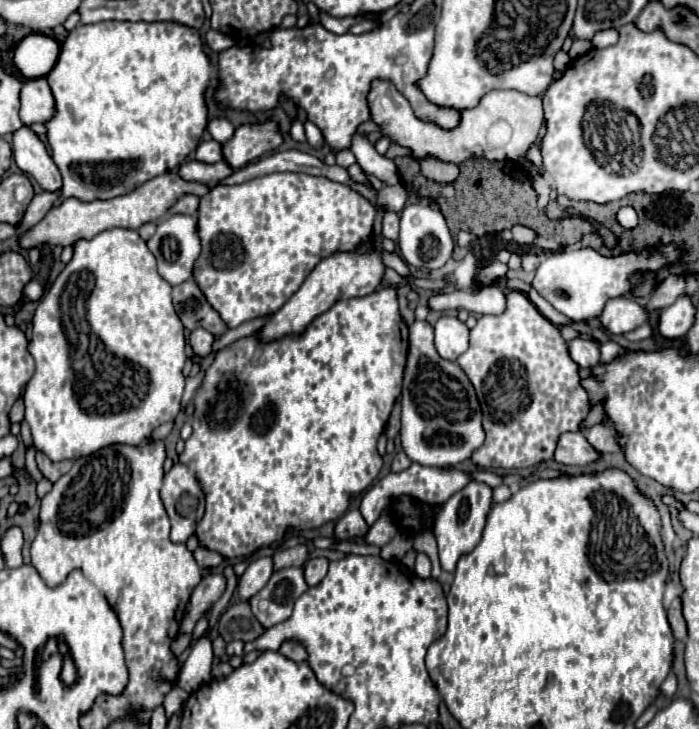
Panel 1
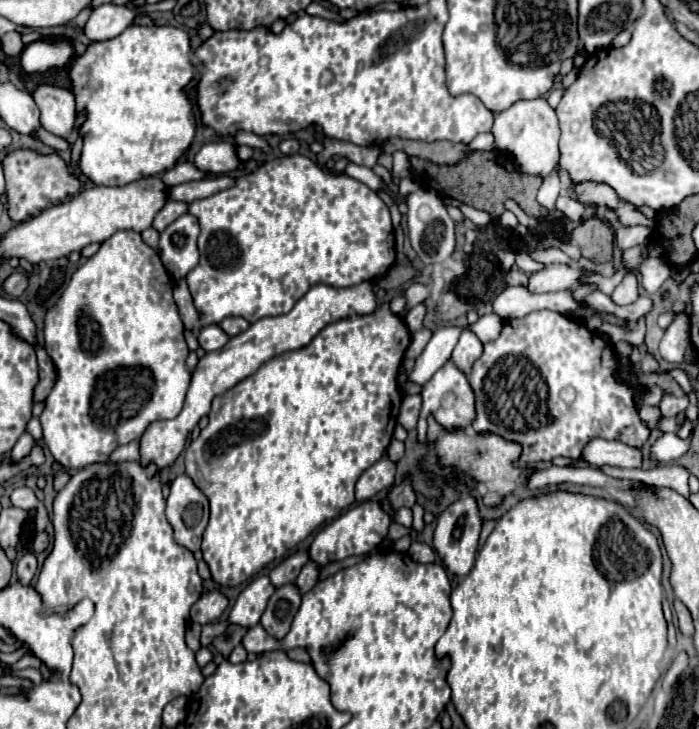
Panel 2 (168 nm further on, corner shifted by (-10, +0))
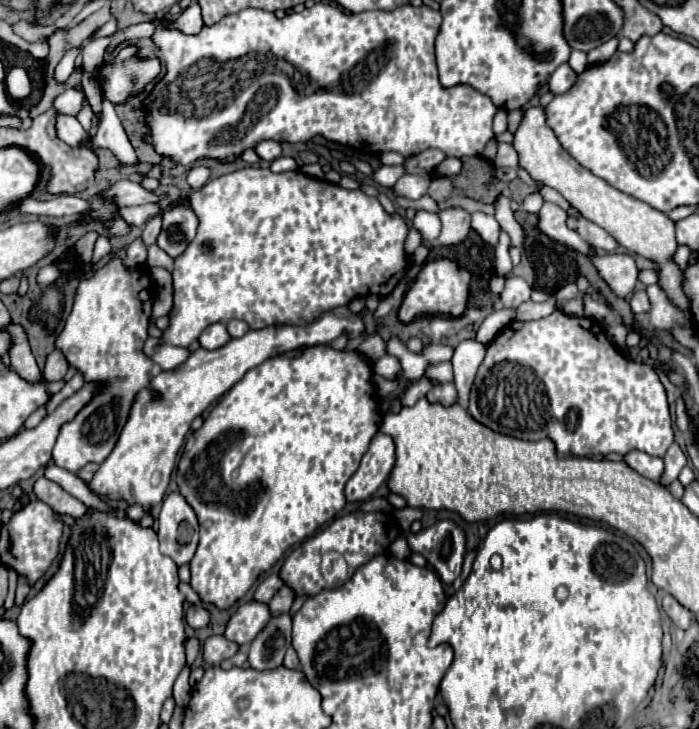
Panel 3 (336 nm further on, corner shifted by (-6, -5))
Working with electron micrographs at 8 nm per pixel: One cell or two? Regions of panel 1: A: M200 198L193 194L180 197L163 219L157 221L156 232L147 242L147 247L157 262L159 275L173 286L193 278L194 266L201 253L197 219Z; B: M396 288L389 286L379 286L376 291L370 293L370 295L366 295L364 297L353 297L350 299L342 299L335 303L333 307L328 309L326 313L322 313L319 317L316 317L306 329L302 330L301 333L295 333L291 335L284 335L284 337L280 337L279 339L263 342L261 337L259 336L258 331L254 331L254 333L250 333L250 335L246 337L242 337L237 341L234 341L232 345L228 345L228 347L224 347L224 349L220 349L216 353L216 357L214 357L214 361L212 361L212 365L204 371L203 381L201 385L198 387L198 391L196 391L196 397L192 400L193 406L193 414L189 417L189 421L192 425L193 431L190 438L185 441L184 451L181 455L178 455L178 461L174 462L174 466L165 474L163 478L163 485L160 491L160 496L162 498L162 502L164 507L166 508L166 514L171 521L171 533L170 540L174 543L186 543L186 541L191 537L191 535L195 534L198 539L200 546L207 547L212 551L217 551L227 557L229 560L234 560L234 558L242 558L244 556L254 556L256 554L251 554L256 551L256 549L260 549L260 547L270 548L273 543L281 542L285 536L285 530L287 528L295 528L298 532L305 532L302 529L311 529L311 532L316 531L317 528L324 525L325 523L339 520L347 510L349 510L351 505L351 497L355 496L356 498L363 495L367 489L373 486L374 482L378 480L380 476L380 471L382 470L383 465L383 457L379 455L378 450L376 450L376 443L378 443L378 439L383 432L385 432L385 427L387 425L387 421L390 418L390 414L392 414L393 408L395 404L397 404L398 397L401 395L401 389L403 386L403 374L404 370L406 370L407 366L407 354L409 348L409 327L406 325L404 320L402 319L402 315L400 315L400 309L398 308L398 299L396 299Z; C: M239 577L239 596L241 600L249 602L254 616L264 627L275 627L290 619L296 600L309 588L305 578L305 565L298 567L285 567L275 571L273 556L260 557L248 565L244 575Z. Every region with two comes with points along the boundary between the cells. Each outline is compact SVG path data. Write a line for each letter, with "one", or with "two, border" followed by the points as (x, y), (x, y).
A: two, border (168, 213), (180, 212), (196, 216)
B: two, border (178, 462), (185, 464), (194, 473), (204, 494), (204, 512), (196, 523), (195, 533)
C: two, border (274, 569), (265, 584), (249, 601)

